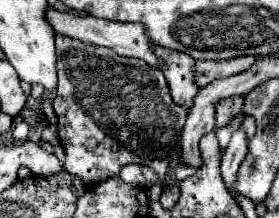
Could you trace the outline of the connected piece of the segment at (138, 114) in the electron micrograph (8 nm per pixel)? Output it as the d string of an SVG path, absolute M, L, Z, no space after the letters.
M55 36L57 46L57 72L59 72L59 88L55 96L55 114L59 118L59 142L65 150L65 170L73 176L79 176L85 186L95 186L99 180L107 176L117 176L121 166L125 164L141 164L149 166L157 174L157 182L149 186L149 200L157 202L161 190L167 182L169 168L175 168L175 178L181 182L197 172L179 160L181 154L181 130L185 118L189 114L187 108L173 102L169 88L165 84L165 76L159 68L149 66L139 58L125 58L107 48L99 48L93 44L83 44L79 40L71 40L69 36Z

